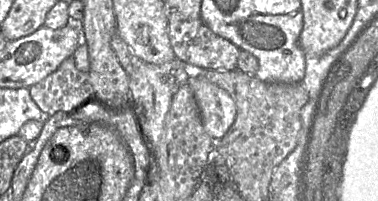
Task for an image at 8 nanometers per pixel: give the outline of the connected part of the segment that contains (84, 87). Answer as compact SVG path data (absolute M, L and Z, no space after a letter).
M74 56L39 83L29 88L37 106L45 113L71 112L94 96L89 73L79 71Z

